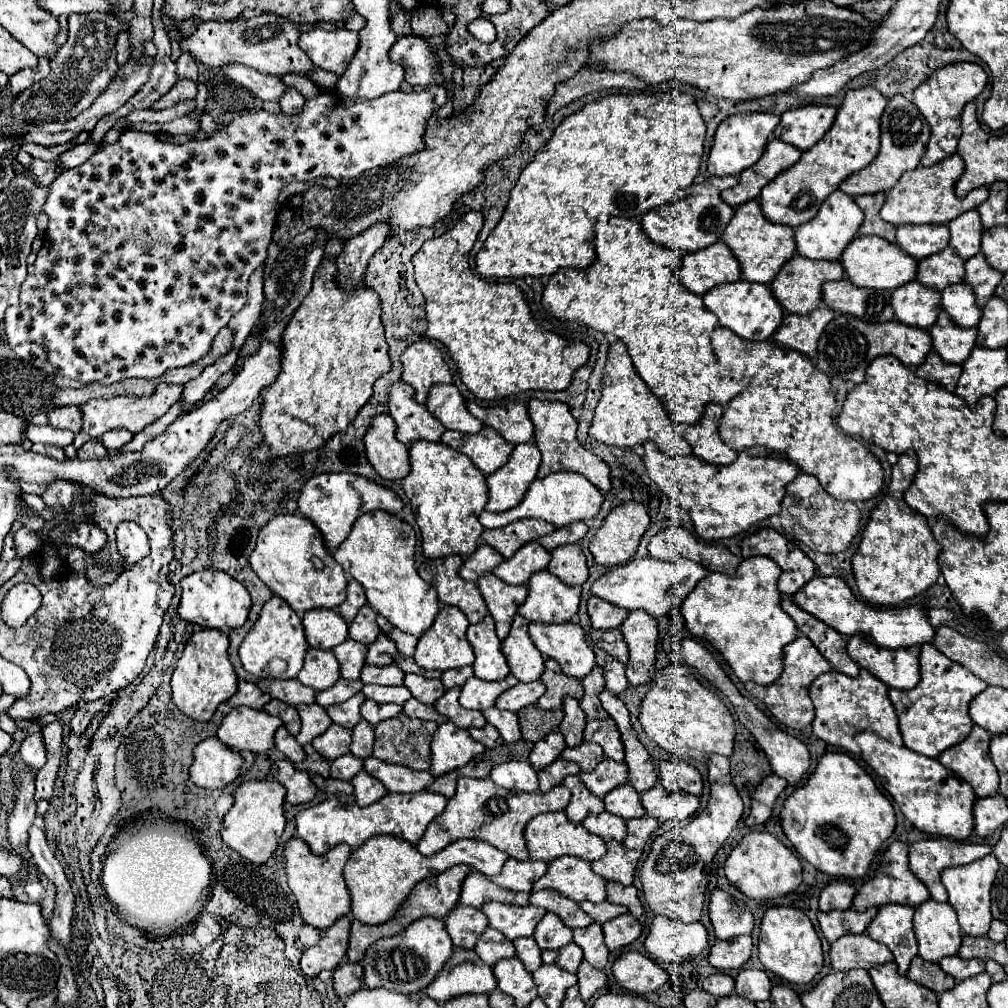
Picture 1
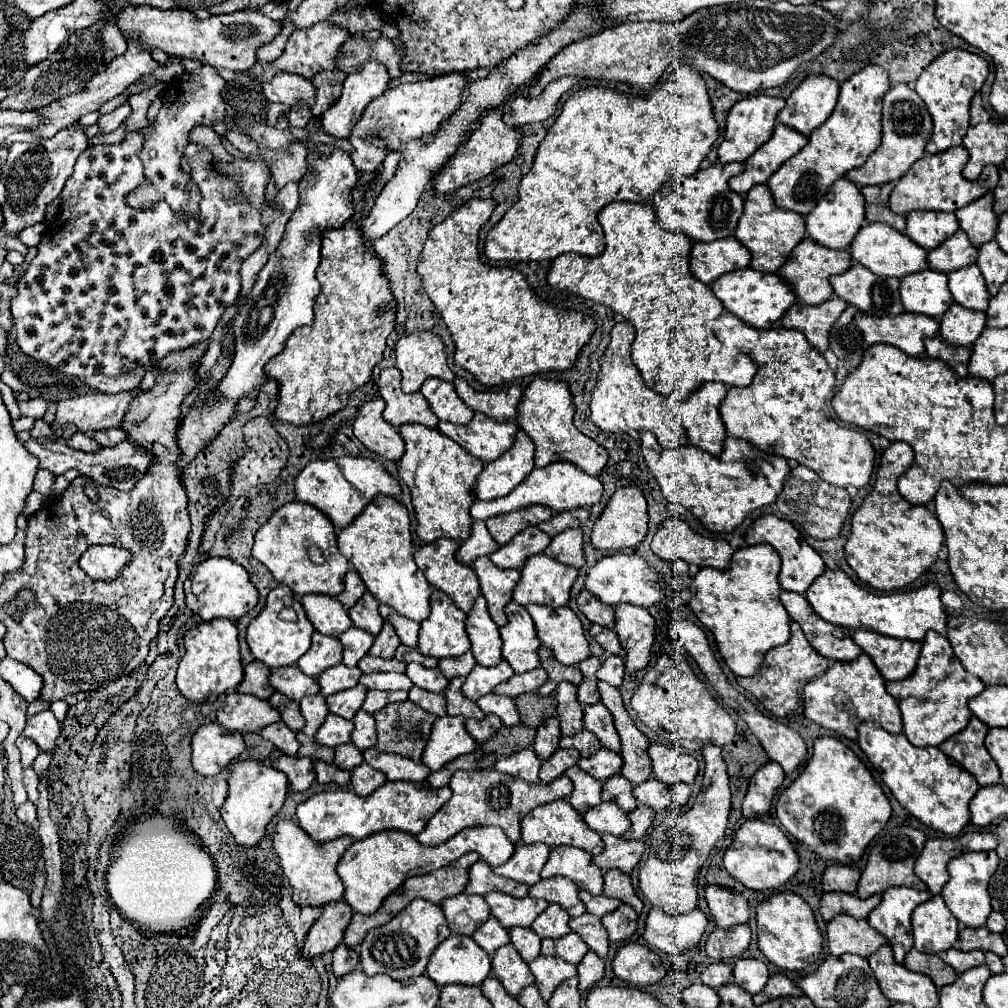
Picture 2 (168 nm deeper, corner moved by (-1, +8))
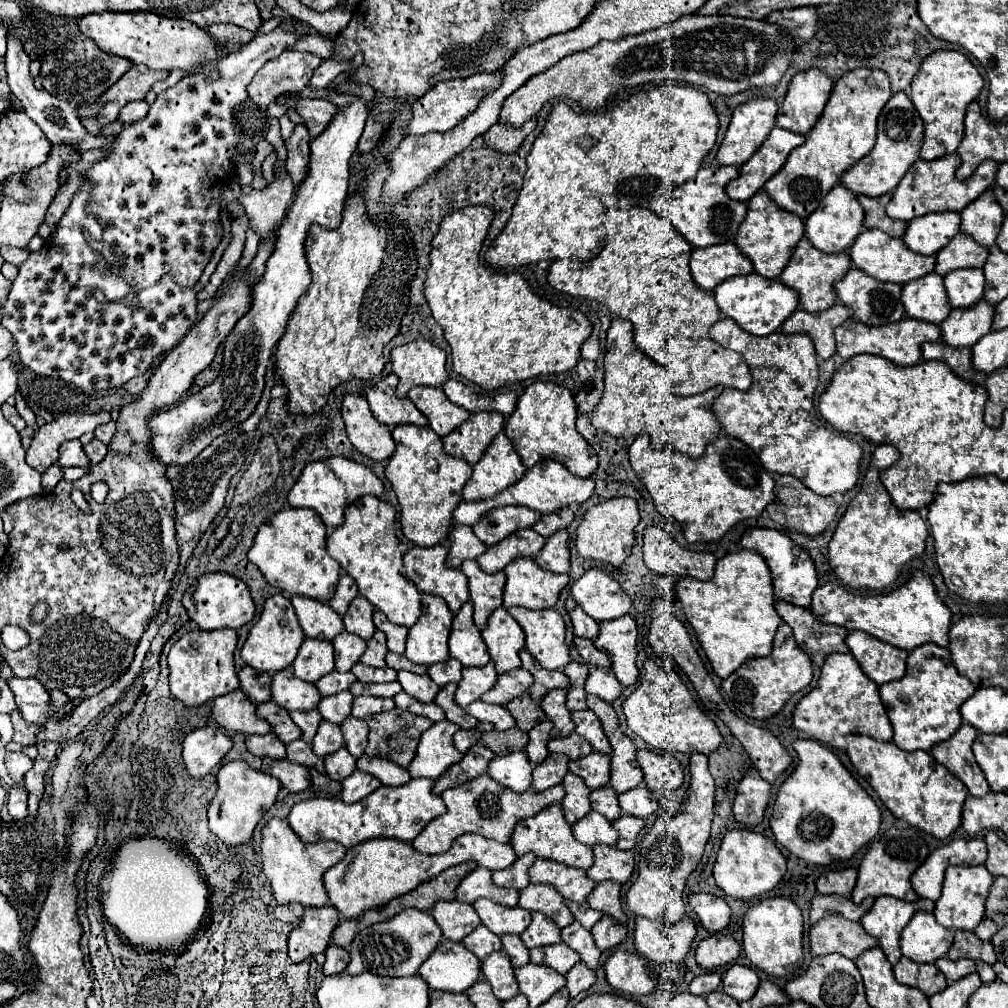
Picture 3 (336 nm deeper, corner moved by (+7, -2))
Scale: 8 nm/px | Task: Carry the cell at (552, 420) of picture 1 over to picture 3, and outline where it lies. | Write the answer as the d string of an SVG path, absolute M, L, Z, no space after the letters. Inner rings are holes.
M534 382L524 390L516 410L504 426L504 434L514 444L526 468L532 468L544 458L562 462L578 478L588 478L598 468L596 452L576 432L576 404L572 392L554 382Z

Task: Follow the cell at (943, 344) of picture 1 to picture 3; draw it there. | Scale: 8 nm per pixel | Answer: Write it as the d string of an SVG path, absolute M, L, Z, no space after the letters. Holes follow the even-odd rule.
M980 300L968 310L952 310L940 324L942 342L948 346L974 346L984 334L990 332L994 306Z

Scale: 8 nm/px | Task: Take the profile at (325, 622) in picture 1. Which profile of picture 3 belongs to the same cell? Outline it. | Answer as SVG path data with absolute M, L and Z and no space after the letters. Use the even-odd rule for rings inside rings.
M292 596L292 606L294 606L300 626L308 638L332 640L340 632L344 632L342 618L328 604L316 602L312 598Z

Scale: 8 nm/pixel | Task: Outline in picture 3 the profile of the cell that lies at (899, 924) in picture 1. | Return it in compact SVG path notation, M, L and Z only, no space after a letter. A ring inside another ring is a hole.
M880 896L880 898L876 898L872 910L860 920L864 930L878 940L882 952L886 954L886 958L892 966L902 956L902 952L900 952L902 930L910 922L910 918L920 910L932 912L934 902L922 900L922 898L916 902L906 902L906 900L892 898L892 896Z

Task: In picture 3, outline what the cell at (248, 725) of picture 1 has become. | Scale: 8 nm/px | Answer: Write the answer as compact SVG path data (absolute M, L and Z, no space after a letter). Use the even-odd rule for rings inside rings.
M234 690L228 696L216 698L212 718L228 732L240 732L246 736L270 732L270 724L256 716L256 704L248 702L242 690Z

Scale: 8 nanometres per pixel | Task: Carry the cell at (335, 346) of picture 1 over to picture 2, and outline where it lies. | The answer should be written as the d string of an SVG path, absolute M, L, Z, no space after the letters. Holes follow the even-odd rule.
M346 222L342 228L330 228L322 236L322 262L316 270L320 282L320 296L314 304L314 322L310 326L296 328L284 350L266 364L266 374L280 382L280 406L276 418L296 426L320 422L330 414L342 410L348 402L348 394L358 386L370 382L372 368L382 360L386 338L396 326L396 298L390 290L390 282L382 272L382 258L368 246L364 246L358 224Z

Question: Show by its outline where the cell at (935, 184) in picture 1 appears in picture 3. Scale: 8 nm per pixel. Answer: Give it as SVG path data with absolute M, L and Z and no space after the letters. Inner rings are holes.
M948 154L944 158L930 160L930 162L916 160L908 168L908 172L900 180L900 184L896 186L896 190L892 194L892 200L886 206L886 214L894 220L910 222L914 216L924 216L924 214L930 214L930 212L962 212L988 186L994 184L998 164L996 162L982 162L978 166L976 174L972 174L972 178L968 178L968 182L956 180L958 166L960 166L960 156L958 154Z

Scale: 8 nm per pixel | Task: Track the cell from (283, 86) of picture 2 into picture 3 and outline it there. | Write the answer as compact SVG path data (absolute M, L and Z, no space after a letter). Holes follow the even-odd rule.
M286 96L282 106L296 110L296 114L300 114L302 122L306 124L310 136L314 138L316 134L320 134L324 130L324 126L328 126L332 114L336 112L336 106L328 100L320 100L320 98L300 98L300 96Z

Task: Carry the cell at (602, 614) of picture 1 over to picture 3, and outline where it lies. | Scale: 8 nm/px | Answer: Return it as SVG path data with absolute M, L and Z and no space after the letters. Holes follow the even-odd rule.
M572 598L566 600L566 610L570 614L570 620L572 620L572 626L574 626L574 634L576 636L582 636L582 638L590 638L594 640L600 632L600 626L594 618L590 618Z

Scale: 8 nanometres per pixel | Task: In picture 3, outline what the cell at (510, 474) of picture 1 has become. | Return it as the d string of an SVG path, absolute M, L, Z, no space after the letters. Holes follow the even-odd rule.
M500 432L484 452L480 462L474 464L474 472L470 476L470 482L466 482L462 496L468 502L494 498L508 486L516 484L524 476L524 472L526 468L522 466L512 442L504 432Z

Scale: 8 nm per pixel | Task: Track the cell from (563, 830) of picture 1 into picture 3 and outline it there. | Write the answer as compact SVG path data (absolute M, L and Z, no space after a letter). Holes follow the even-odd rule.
M556 804L544 808L542 812L538 812L534 816L528 816L528 818L524 818L516 824L514 834L512 834L512 848L518 856L524 856L526 852L534 852L538 858L550 858L550 860L556 860L556 862L562 862L562 864L568 864L568 866L584 868L584 870L590 868L592 862L594 862L592 848L578 842L572 836L570 824L564 820L562 808L558 808Z

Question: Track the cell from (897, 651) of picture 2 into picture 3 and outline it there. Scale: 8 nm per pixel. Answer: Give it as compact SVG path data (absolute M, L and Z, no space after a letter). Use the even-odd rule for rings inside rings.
M850 632L846 644L850 646L850 652L862 666L864 674L878 686L904 678L908 658L906 650L892 648L866 632Z

